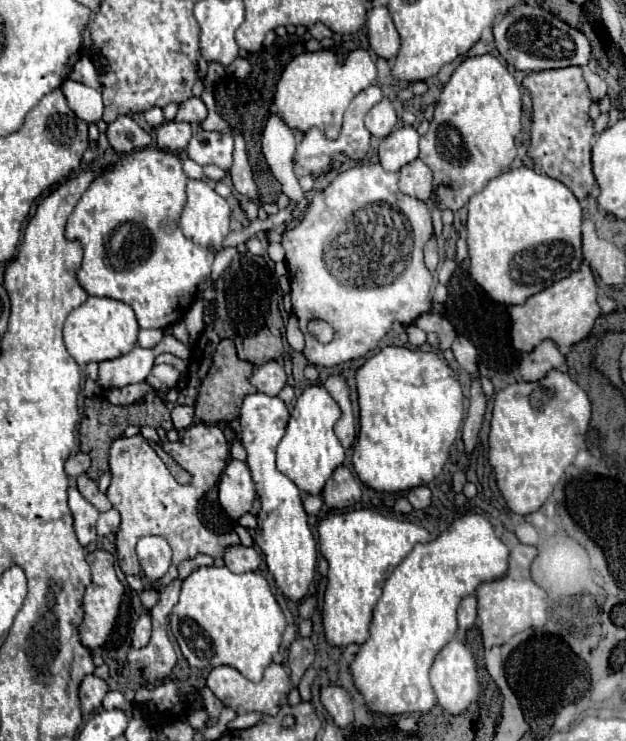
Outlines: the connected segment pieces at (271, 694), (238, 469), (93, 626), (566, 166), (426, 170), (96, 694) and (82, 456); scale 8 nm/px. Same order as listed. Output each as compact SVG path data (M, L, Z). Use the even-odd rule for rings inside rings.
M272 663L268 665L268 669L264 671L264 679L258 683L248 681L240 671L236 671L234 667L214 667L206 679L208 689L232 711L236 711L238 715L242 713L250 713L250 711L258 711L258 713L266 713L266 715L276 715L280 711L282 705L288 703L288 691L290 691L290 677L284 671L282 665Z
M232 459L220 477L218 491L220 505L232 519L240 519L242 515L246 515L256 499L256 489L248 465L244 461Z
M96 549L86 555L86 561L92 571L92 583L86 587L86 593L84 593L84 619L78 627L78 631L80 631L82 645L88 649L96 649L106 643L108 633L116 621L118 607L120 607L120 601L124 595L124 585L118 581L116 573L114 573L114 557L108 551Z
M582 67L530 73L524 79L524 87L532 93L534 101L532 141L528 149L534 167L542 169L552 179L564 183L578 199L584 199L592 191L596 181L590 165L590 147L594 139L594 129L588 117L588 107L592 103L592 97L584 81Z
M414 159L412 163L400 169L398 187L402 193L416 197L420 201L428 201L432 193L432 171L422 159Z
M86 675L80 685L80 703L82 703L82 713L94 713L100 709L104 695L108 693L108 685L96 677L96 675Z
M82 451L76 453L76 455L70 455L68 461L66 461L66 473L72 475L72 477L88 471L88 467L90 467L90 457Z

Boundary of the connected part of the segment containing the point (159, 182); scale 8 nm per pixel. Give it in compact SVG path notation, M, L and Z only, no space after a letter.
M156 147L132 151L124 159L116 161L112 169L106 169L102 177L90 183L68 219L66 237L78 239L84 247L84 259L78 271L80 285L88 295L110 297L130 305L142 329L164 329L182 321L196 299L198 283L210 275L218 253L212 247L192 243L178 227L176 219L180 219L186 203L186 183L188 177L184 175L182 161L178 157Z

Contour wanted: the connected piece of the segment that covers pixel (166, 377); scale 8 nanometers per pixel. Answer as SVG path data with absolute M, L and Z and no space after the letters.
M154 365L146 381L156 389L156 391L168 391L172 389L180 379L180 371L174 365Z

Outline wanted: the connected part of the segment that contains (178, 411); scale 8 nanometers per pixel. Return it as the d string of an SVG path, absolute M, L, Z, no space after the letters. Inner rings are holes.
M176 405L172 409L172 423L176 431L184 431L192 425L192 417L194 417L194 407L188 405Z

